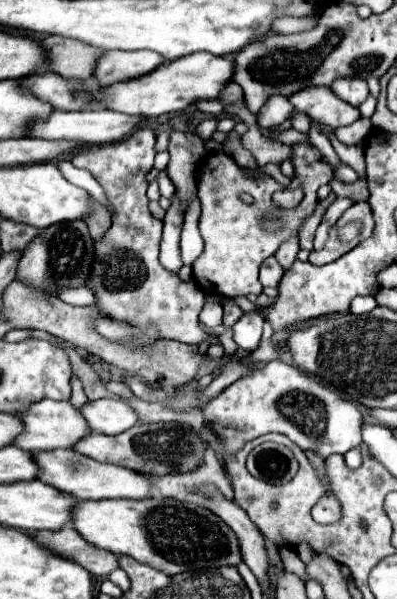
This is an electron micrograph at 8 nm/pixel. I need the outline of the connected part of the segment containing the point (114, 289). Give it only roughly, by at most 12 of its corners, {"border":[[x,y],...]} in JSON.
{"border":[[155,131],[83,147],[111,203],[87,287],[95,307],[163,339],[217,343],[195,281],[159,265],[147,207]]}

